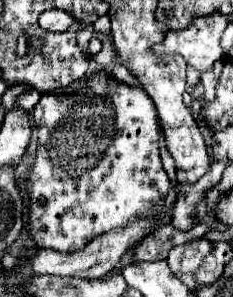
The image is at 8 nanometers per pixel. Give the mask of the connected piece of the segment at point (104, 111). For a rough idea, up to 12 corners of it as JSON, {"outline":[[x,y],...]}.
{"outline":[[42,94],[28,236],[74,252],[170,192],[156,104]]}

